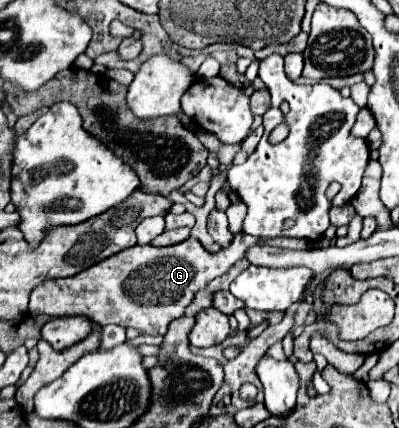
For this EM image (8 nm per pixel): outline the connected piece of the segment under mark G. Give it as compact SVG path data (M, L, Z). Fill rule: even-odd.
M238 233L228 249L220 249L218 253L208 253L196 237L188 237L186 241L170 247L154 247L154 245L134 245L124 249L74 277L64 279L48 279L40 283L30 293L30 313L32 315L86 315L98 325L120 325L134 327L146 335L164 335L166 327L172 319L184 315L184 307L192 301L194 293L206 289L208 283L220 275L224 275L238 259L246 255L252 245L274 245L286 249L310 249L312 243L306 239L260 239L246 233ZM126 281L134 287L134 293L126 291Z

